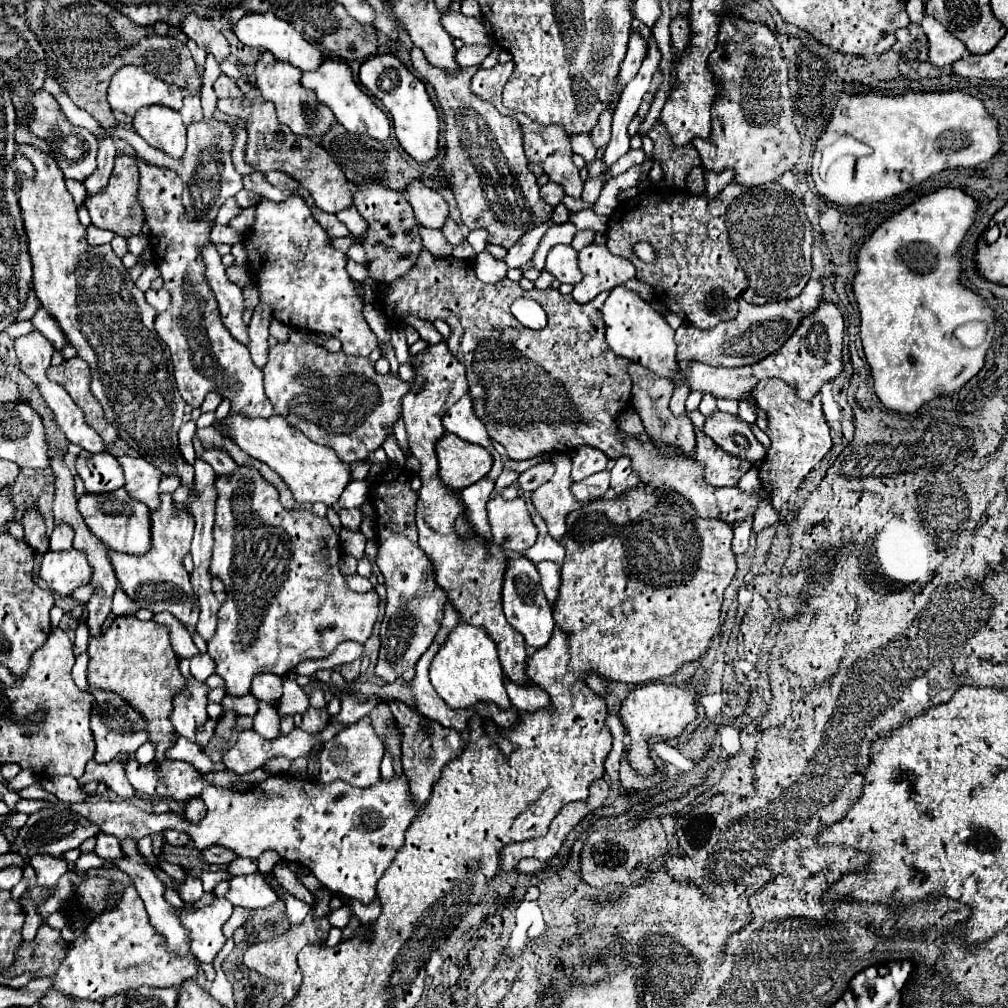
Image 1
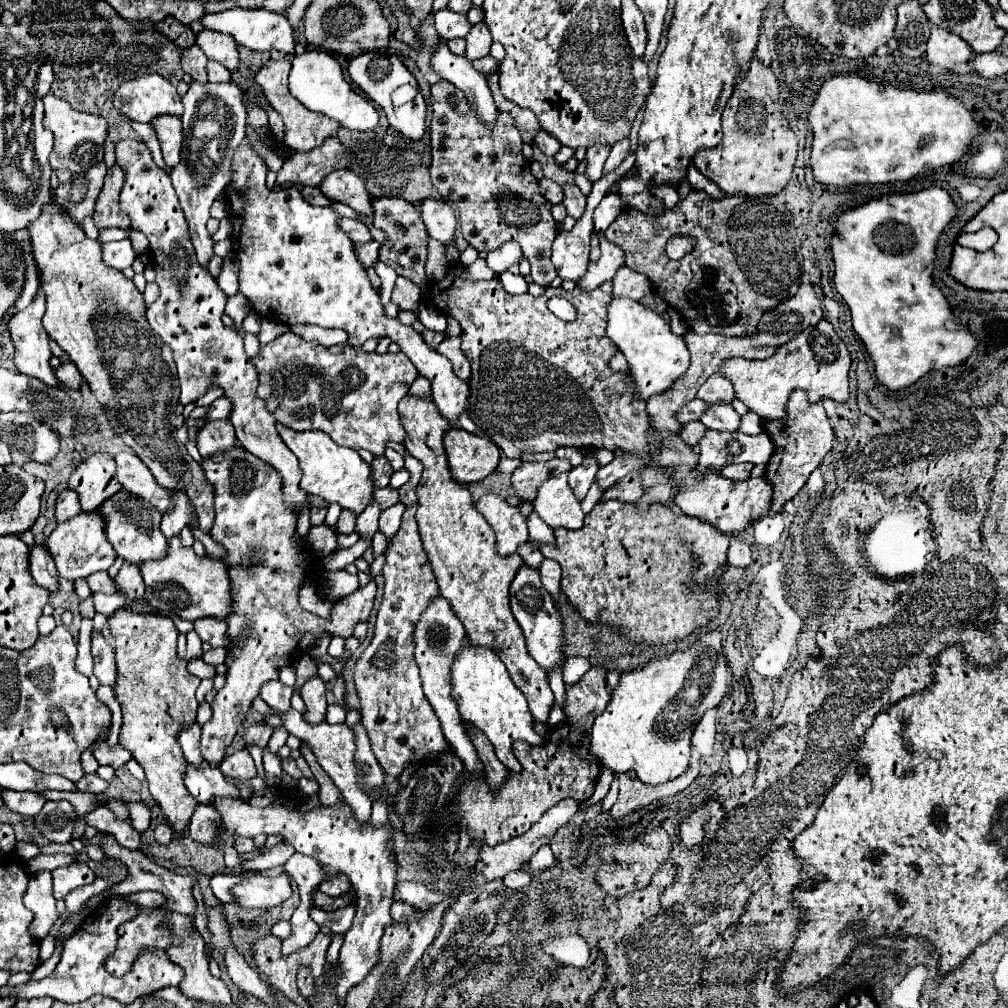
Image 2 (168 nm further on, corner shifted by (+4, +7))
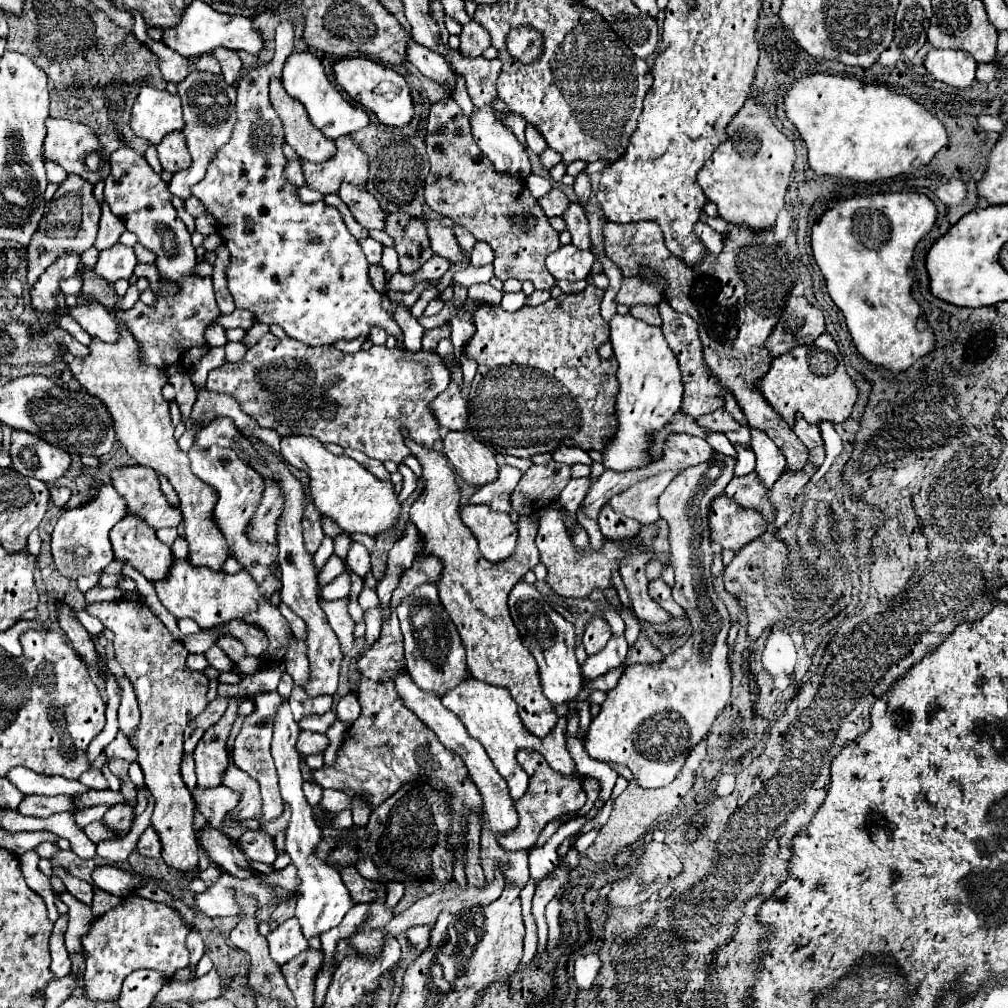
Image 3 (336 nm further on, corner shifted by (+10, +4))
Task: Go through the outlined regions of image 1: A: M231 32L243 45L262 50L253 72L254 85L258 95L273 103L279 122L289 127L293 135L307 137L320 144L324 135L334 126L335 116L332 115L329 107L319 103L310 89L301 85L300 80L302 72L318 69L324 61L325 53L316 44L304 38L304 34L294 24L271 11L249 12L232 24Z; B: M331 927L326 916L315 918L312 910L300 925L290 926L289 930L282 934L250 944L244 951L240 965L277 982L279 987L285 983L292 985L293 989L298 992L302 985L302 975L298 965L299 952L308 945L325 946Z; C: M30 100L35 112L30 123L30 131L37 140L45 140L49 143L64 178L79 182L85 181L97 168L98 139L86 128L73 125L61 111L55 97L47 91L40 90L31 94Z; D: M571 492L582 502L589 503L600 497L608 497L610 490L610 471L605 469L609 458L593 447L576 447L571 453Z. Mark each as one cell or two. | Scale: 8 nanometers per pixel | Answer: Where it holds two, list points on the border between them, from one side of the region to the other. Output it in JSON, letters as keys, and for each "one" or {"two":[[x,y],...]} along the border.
{"A":{"two":[[262,52],[265,50],[269,51],[279,61],[289,62],[301,72]]},"B":"one","C":"one","D":{"two":[[605,469],[588,476],[572,482]]}}

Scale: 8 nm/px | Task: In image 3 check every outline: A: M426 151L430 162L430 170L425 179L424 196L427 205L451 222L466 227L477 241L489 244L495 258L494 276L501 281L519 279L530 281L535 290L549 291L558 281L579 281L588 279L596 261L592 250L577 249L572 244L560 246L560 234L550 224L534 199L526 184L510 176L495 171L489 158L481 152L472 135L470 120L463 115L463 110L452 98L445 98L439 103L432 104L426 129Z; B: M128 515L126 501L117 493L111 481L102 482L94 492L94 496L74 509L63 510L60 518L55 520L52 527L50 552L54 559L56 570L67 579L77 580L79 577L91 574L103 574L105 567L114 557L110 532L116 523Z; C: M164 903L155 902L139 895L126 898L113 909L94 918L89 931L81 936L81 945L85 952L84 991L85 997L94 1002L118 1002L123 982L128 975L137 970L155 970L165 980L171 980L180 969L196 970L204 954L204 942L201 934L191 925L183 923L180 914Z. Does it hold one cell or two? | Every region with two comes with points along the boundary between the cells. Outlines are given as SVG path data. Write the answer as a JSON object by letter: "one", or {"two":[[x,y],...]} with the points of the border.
{"A":{"two":[[560,247],[545,258],[546,269],[557,281]]},"B":"one","C":{"two":[[193,929],[185,940],[185,946],[189,954],[188,967]]}}

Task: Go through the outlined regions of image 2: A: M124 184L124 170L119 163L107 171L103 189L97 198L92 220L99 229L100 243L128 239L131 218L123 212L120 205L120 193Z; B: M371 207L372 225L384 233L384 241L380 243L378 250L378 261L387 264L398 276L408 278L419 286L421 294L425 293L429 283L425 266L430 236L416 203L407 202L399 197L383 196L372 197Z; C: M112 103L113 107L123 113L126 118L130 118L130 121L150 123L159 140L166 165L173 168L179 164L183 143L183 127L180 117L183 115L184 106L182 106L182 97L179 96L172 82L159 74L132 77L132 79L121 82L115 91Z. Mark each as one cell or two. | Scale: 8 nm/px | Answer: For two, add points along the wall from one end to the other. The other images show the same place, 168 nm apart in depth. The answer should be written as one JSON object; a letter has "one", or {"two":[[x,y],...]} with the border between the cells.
{"A":{"two":[[99,229],[115,226],[129,230]]},"B":"one","C":{"two":[[180,116],[162,114],[157,115],[149,122]]}}

